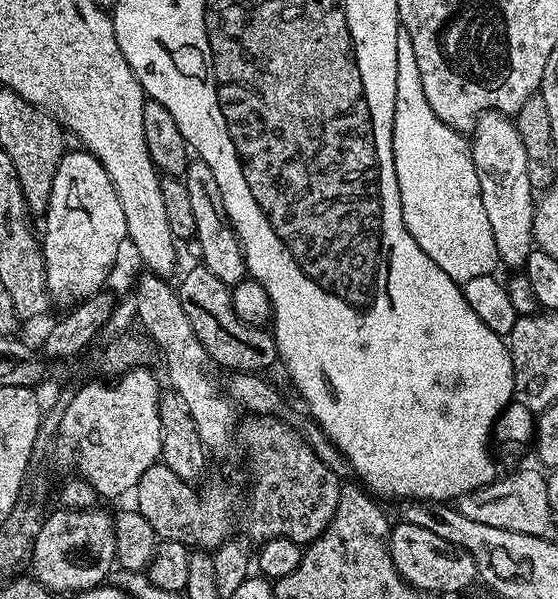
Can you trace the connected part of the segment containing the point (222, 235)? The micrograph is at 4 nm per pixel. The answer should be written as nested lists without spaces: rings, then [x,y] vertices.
[[[197,158],[191,159],[190,165],[186,167],[184,179],[188,186],[188,199],[192,205],[192,214],[196,218],[194,240],[203,250],[200,259],[201,267],[212,270],[212,274],[216,274],[216,278],[220,278],[220,282],[224,282],[227,286],[239,284],[248,276],[246,259],[242,253],[242,244],[234,233],[228,214],[224,210],[224,198],[220,198],[220,186],[216,186],[216,178],[212,175],[212,169],[208,167],[208,162]]]

